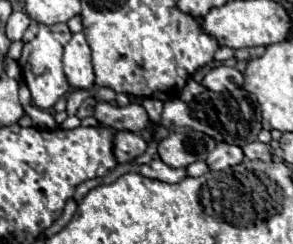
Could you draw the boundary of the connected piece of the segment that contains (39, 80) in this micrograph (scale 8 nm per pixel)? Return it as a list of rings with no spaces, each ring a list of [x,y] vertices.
[[[40,23],[38,27],[40,27],[38,35],[24,45],[18,65],[22,69],[22,77],[24,77],[30,93],[32,93],[34,105],[48,111],[54,107],[54,103],[60,97],[64,97],[70,91],[70,85],[68,85],[66,75],[62,71],[62,49],[70,41],[72,33],[70,33],[66,23],[56,23],[56,25],[42,25]]]

